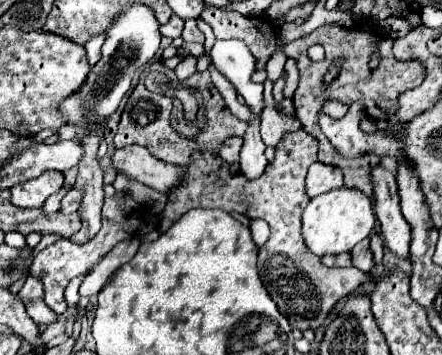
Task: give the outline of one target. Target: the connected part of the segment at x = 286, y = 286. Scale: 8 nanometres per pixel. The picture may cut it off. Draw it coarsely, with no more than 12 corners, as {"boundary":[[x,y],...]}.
{"boundary":[[285,135],[255,181],[195,153],[159,231],[191,207],[265,219],[259,277],[293,329],[319,329],[371,275],[301,239],[317,139]]}

